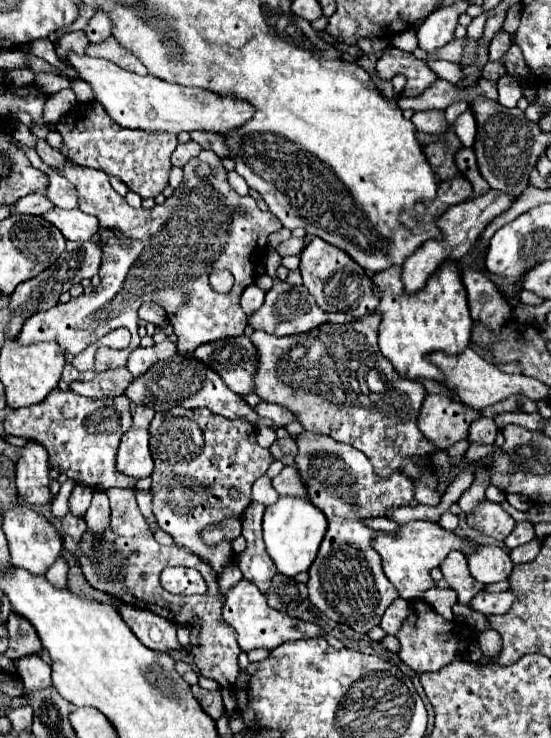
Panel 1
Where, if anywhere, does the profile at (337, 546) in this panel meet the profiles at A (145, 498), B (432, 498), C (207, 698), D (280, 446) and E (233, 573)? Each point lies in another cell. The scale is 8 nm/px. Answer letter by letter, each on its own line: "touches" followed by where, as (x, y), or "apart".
A: apart
B: touches (413, 491)
C: apart
D: touches (297, 451)
E: apart

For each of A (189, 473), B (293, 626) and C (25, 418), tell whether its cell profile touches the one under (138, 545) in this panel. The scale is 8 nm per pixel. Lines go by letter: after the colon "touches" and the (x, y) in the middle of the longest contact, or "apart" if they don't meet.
A: touches (198, 556)
B: touches (230, 625)
C: touches (120, 487)

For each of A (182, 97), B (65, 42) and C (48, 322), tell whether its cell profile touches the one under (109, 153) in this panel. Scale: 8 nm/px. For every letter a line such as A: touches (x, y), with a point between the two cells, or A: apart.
A: touches (130, 127)
B: apart
C: touches (88, 166)

